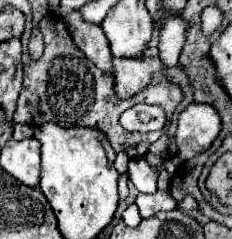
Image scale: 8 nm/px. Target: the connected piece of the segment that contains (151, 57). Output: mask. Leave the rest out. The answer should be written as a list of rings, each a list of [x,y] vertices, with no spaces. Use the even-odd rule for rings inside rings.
[[[153,23],[153,37],[141,57],[113,57],[115,67],[115,93],[121,99],[129,99],[147,87],[151,75],[161,69],[161,59],[157,51],[161,25]]]

